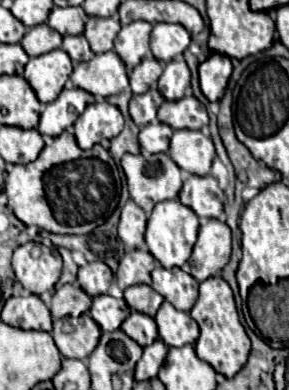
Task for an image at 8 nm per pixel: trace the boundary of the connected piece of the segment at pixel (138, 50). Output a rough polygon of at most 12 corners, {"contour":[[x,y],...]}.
{"contour":[[137,20],[121,28],[115,52],[127,70],[149,54],[151,24]]}

